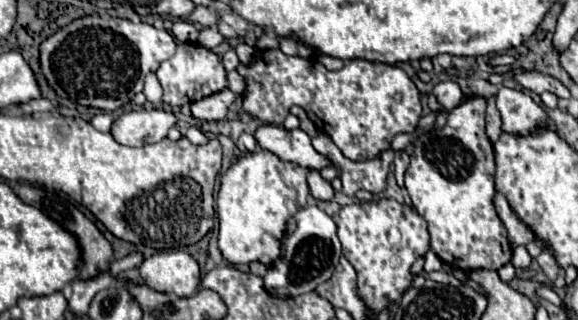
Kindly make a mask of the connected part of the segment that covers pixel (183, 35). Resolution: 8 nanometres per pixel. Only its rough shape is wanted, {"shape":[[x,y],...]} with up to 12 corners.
{"shape":[[187,20],[173,22],[171,34],[179,42],[197,42],[199,30]]}

